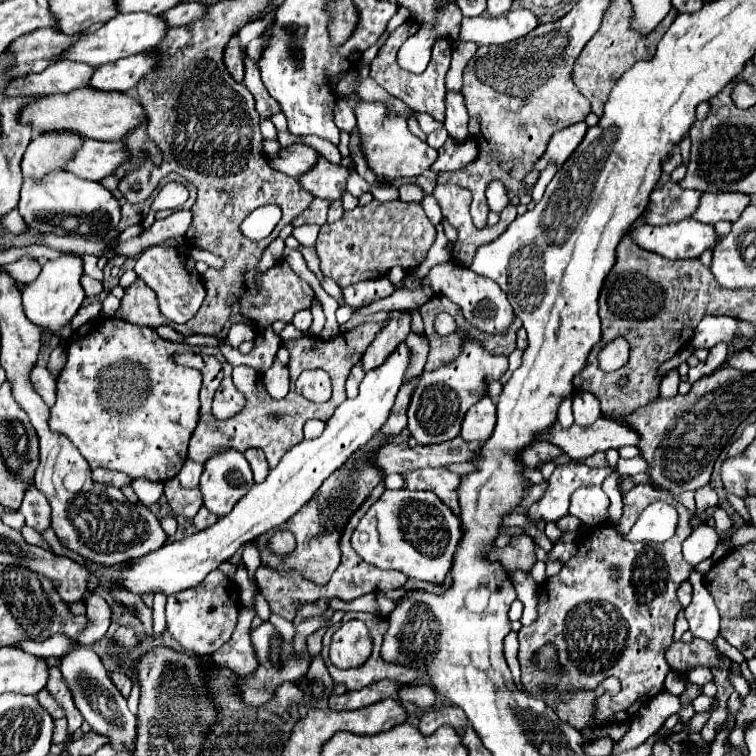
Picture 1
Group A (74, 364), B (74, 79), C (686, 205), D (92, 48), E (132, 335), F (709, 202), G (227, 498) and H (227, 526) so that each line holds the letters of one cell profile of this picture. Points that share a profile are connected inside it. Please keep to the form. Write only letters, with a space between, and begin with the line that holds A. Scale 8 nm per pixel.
A E
B
C
D
F
G
H

